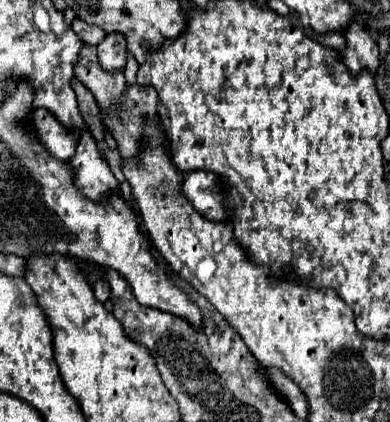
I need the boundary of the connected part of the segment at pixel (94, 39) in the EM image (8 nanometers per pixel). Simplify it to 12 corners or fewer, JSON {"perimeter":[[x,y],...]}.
{"perimeter":[[75,19],[73,31],[81,41],[99,45],[105,39],[101,27]]}

